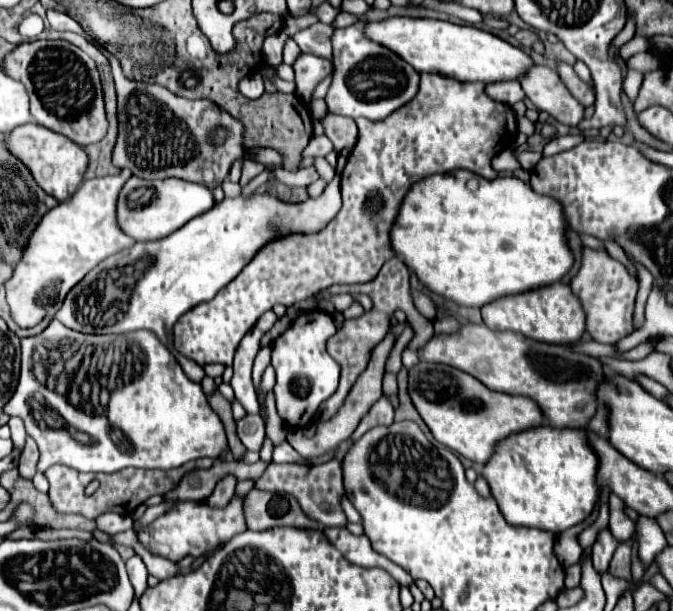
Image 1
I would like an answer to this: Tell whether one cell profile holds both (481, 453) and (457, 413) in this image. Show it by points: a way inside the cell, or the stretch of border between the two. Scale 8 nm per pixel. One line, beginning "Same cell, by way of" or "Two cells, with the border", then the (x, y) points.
Same cell, by way of (465, 434)

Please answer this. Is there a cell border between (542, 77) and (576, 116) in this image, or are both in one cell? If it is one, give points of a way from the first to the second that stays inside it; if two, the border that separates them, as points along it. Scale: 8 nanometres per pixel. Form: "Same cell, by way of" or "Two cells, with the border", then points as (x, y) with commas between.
Same cell, by way of (556, 99)

